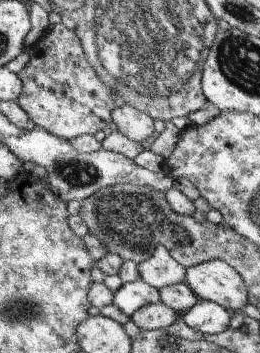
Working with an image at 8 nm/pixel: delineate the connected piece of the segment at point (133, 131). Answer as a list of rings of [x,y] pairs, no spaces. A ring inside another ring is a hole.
[[[128,104],[114,110],[112,118],[116,131],[122,132],[128,139],[142,143],[144,139],[150,140],[156,134],[152,117]]]

